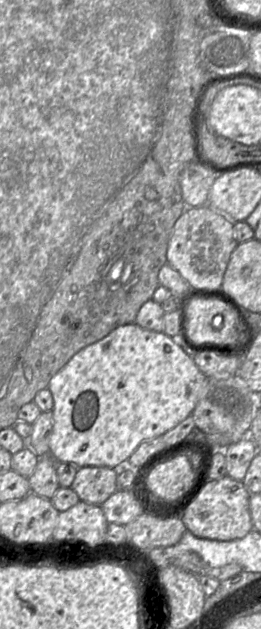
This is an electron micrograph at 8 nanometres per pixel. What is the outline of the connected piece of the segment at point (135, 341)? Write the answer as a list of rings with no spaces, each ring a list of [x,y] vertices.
[[[136,323],[117,327],[103,339],[88,345],[76,353],[49,382],[48,389],[53,396],[53,431],[50,440],[52,459],[56,462],[75,464],[78,468],[109,467],[121,469],[125,467],[130,456],[142,442],[164,435],[192,414],[201,398],[201,392],[206,386],[206,379],[208,378],[196,366],[193,356],[189,356],[178,344],[178,339],[173,339],[164,332],[155,332],[142,328]]]

